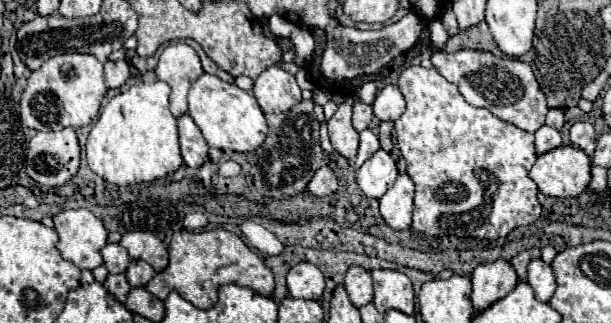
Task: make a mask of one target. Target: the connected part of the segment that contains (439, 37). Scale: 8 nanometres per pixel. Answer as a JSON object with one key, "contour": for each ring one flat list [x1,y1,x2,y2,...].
{"contour":[[436,18,435,20,431,21,428,28,430,31,430,40,432,45,437,48,443,48,449,36,446,30,444,30,441,19]]}

